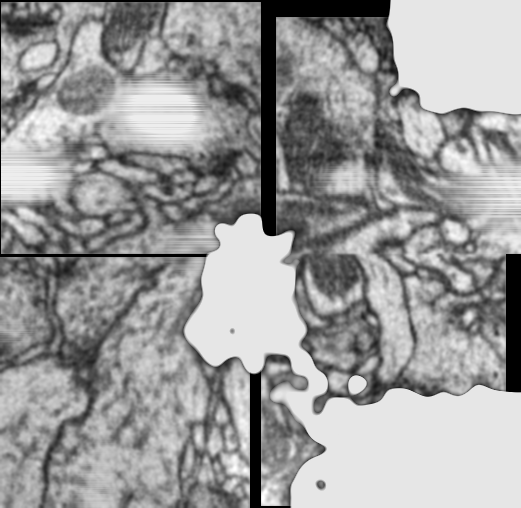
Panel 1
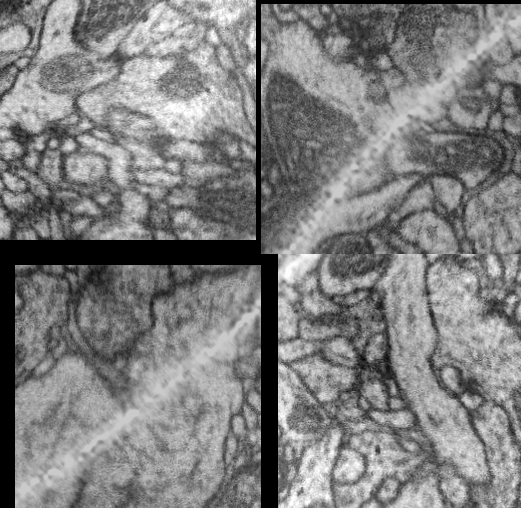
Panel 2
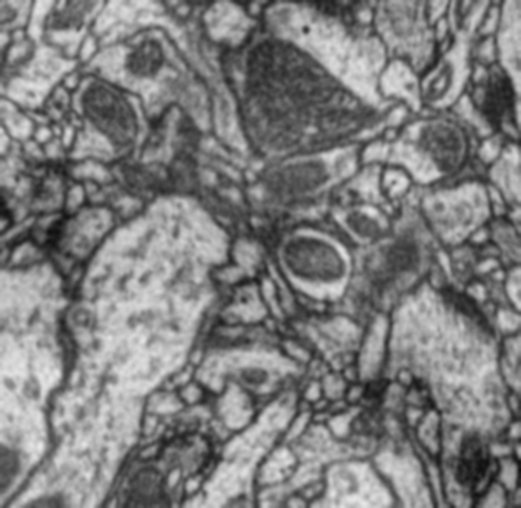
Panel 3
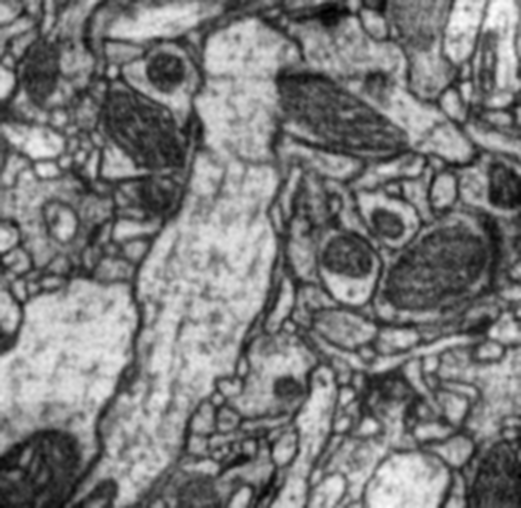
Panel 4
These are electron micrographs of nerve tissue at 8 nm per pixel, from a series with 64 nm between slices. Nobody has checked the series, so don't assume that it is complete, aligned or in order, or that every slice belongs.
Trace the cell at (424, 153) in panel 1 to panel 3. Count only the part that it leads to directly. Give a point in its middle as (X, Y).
(396, 79)

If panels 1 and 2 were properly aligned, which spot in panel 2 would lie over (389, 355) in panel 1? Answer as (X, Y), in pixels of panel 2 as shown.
(405, 340)

